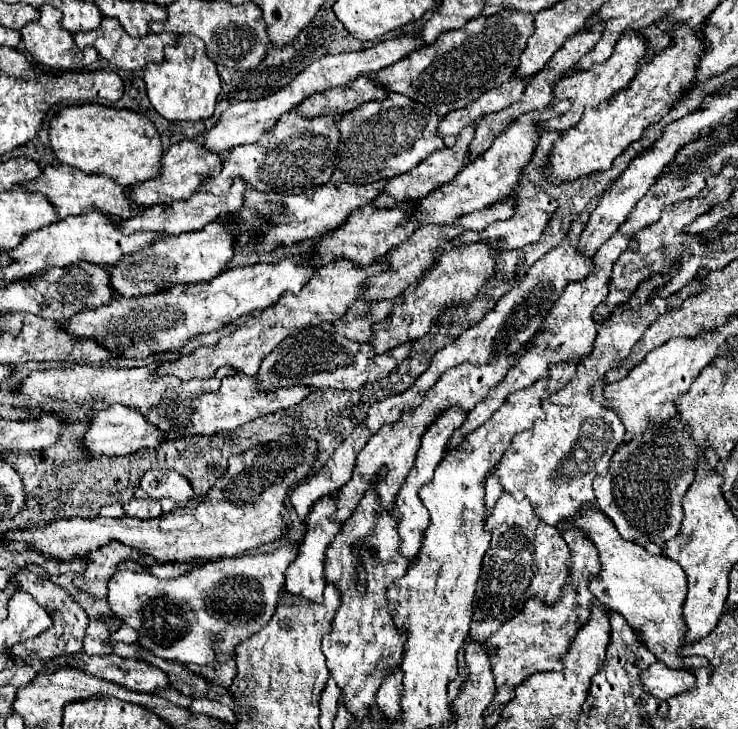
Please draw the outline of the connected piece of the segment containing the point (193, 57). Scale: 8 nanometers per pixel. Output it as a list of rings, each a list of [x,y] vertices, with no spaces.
[[[180,37],[178,45],[164,49],[164,61],[160,65],[148,63],[144,67],[146,95],[156,109],[168,121],[202,121],[212,117],[216,97],[220,93],[220,79],[216,65],[204,57],[204,43],[196,37]]]

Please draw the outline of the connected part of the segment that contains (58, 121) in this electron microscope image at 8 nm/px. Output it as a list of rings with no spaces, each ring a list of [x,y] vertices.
[[[98,103],[68,105],[62,107],[50,121],[48,135],[52,151],[60,163],[80,169],[88,175],[108,175],[122,187],[148,181],[160,171],[160,135],[148,117],[136,111],[112,109]]]

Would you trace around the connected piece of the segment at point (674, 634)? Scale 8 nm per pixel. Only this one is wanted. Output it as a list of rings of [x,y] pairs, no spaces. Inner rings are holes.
[[[588,509],[572,519],[564,519],[560,531],[576,527],[580,529],[588,541],[598,549],[600,571],[590,579],[588,589],[592,595],[606,605],[608,609],[620,613],[632,629],[644,629],[644,641],[650,653],[656,655],[668,667],[680,669],[684,667],[700,667],[708,665],[704,657],[680,657],[680,629],[684,629],[684,621],[680,621],[680,601],[684,601],[684,571],[664,555],[650,555],[644,547],[634,541],[626,541],[620,537],[614,523],[600,511]]]

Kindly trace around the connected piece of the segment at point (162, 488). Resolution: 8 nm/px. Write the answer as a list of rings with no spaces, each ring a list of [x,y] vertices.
[[[160,469],[160,471],[146,471],[140,487],[154,499],[174,499],[178,503],[186,503],[194,491],[192,485],[188,483],[186,477],[182,477],[176,471],[168,471],[168,469]]]

